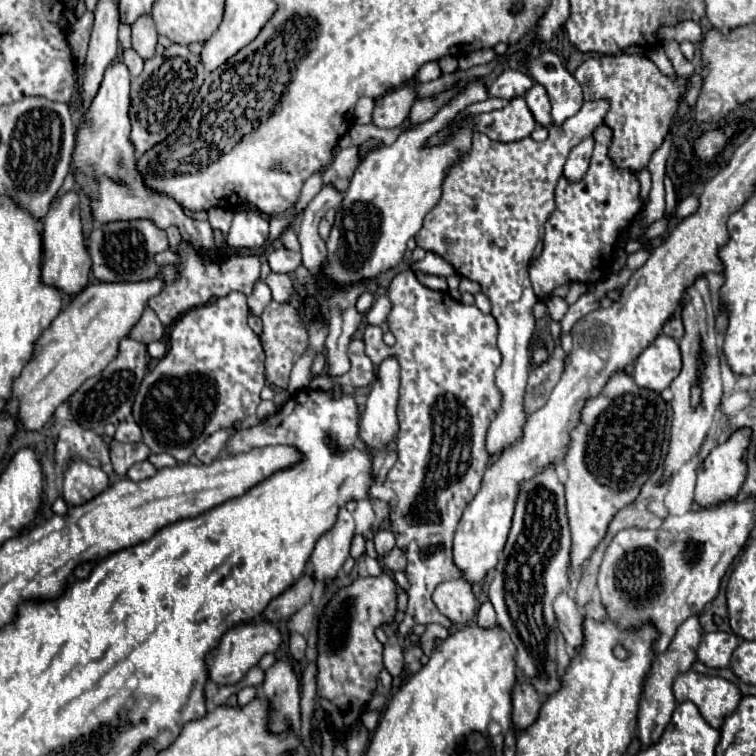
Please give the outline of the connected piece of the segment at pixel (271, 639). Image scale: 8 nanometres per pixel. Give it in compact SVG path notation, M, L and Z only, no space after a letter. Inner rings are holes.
M262 620L260 624L240 624L238 628L232 628L230 632L226 632L226 636L222 636L220 644L216 648L212 648L212 652L206 658L206 668L208 668L208 678L218 684L218 686L228 686L228 684L238 684L246 672L258 664L258 660L268 654L268 652L276 652L280 646L280 632L274 624L266 624L266 620Z

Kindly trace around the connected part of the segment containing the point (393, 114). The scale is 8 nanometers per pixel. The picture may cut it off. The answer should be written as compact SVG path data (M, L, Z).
M404 84L396 90L390 90L382 98L376 100L374 108L374 124L380 128L396 128L406 120L406 112L410 110L410 104L416 100L416 86Z

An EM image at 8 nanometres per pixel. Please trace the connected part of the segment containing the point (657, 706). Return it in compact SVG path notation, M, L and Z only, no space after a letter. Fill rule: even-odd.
M690 616L674 634L668 650L654 658L652 662L652 670L648 672L646 680L644 680L644 692L642 692L642 700L638 704L638 740L644 748L656 744L666 728L666 724L670 722L670 716L676 708L676 700L674 700L674 694L672 694L672 682L678 674L690 670L692 662L696 660L696 648L700 644L700 638L702 638L702 630L700 630L700 624L698 624L698 616Z

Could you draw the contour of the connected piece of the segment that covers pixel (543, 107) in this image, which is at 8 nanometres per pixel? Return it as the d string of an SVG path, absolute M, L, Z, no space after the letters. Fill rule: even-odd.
M534 82L534 86L526 92L524 100L526 100L528 108L532 110L536 122L548 126L548 124L550 124L550 100L548 100L546 88L544 88L542 84Z

